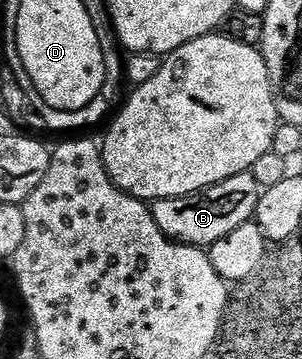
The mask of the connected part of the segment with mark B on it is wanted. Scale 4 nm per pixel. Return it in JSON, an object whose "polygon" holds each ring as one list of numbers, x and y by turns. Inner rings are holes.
{"polygon":[[249,171,234,175,200,193,151,202,150,208,154,223,158,223,160,230,172,241,179,241,181,245,210,247,218,243,218,239,226,239,226,235,242,227,242,223,255,218,261,192,259,183]]}

